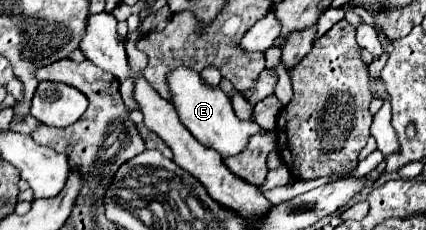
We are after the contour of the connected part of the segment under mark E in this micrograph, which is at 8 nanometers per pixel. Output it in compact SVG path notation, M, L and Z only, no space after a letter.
M174 69L168 75L168 85L172 89L172 103L180 115L180 121L184 123L184 127L206 147L218 151L222 155L222 159L234 157L238 153L242 153L248 145L248 140L252 135L260 131L260 127L252 121L240 121L234 115L234 109L230 105L228 95L216 87L208 87L204 85L204 81L200 79L200 75L192 69Z

